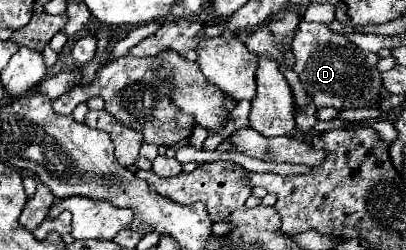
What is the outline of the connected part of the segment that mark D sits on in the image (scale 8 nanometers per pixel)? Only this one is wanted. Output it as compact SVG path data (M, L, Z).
M301 20L295 38L291 42L295 54L295 66L307 96L313 98L317 110L333 106L337 110L349 108L375 108L381 98L381 72L377 70L379 54L367 52L351 44L347 38L331 32L325 24Z

